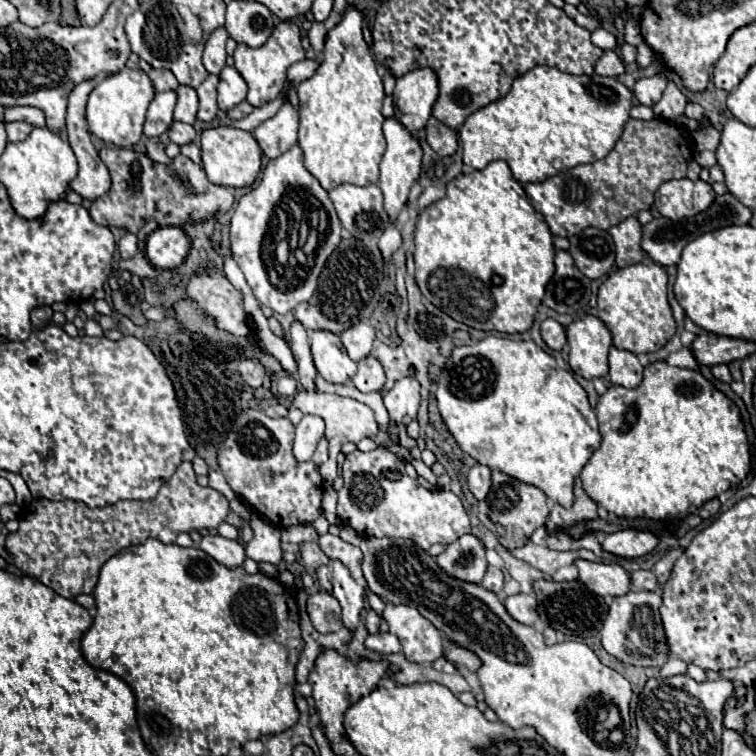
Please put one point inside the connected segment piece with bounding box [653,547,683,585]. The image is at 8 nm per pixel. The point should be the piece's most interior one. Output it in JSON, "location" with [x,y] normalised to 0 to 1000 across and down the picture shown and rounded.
{"location":[876,753]}

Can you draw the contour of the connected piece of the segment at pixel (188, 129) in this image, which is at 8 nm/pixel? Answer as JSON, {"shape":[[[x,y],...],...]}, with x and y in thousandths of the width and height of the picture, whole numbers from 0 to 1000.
{"shape":[[[229,160],[226,168],[224,168],[224,173],[221,173],[221,179],[224,179],[224,184],[226,184],[229,189],[234,189],[234,192],[245,192],[245,189],[253,189],[253,187],[258,184],[261,176],[258,176],[258,171],[255,171],[253,165]]]}

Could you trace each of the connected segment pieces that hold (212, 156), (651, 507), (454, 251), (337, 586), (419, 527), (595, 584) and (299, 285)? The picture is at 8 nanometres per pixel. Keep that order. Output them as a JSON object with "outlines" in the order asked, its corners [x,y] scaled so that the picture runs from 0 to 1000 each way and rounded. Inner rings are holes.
{"outlines":[[[[303,165],[276,168],[266,176],[266,213],[279,242],[298,247],[332,245],[345,224],[345,197],[329,173],[319,173]]],[[[866,478],[853,485],[845,512],[829,515],[808,509],[803,520],[792,525],[787,544],[798,583],[766,631],[771,636],[771,649],[816,684],[909,684],[922,679],[933,663],[980,639],[993,620],[991,586],[978,541],[925,491]]],[[[649,213],[636,226],[607,231],[602,239],[594,239],[589,261],[557,279],[548,323],[552,377],[560,393],[565,393],[575,406],[626,435],[660,440],[700,438],[708,411],[721,390],[721,377],[734,361],[734,327],[721,287],[702,274],[692,245],[679,237],[668,213]]],[[[438,742],[438,750],[440,750],[440,790],[454,803],[454,827],[467,837],[475,827],[475,811],[480,806],[483,782],[467,769],[456,747],[451,747],[448,742]]],[[[499,591],[496,597],[480,599],[467,597],[454,612],[456,642],[448,649],[446,684],[467,697],[475,708],[491,710],[530,710],[549,716],[557,726],[567,726],[575,718],[594,721],[604,710],[623,705],[620,681],[602,652],[567,649],[536,626],[536,610]]],[[[761,739],[766,753],[766,769],[787,787],[827,787],[835,779],[835,766],[827,753],[816,745],[784,745]]],[[[388,192],[372,208],[356,210],[348,224],[345,242],[316,263],[306,287],[303,313],[308,343],[321,358],[324,372],[343,401],[358,406],[369,417],[377,417],[396,401],[414,393],[422,361],[433,348],[433,340],[443,332],[443,324],[451,319],[451,292],[433,253],[403,224],[396,192]],[[393,327],[403,332],[409,353],[398,353],[393,348]]]]}

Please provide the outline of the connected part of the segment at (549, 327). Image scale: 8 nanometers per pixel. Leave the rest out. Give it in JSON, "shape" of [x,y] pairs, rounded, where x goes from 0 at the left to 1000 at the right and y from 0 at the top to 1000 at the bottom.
{"shape":[[[721,422],[716,427],[716,446],[724,454],[724,459],[731,464],[742,464],[750,456],[747,435],[734,422]]]}

